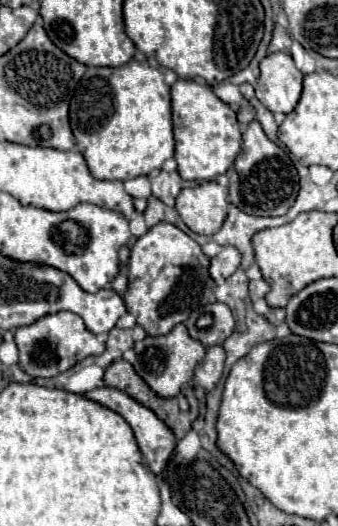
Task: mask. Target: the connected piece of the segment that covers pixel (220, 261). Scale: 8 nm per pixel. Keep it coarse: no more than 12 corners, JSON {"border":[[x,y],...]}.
{"border":[[224,246],[210,260],[210,276],[222,284],[240,266],[242,254]]}

